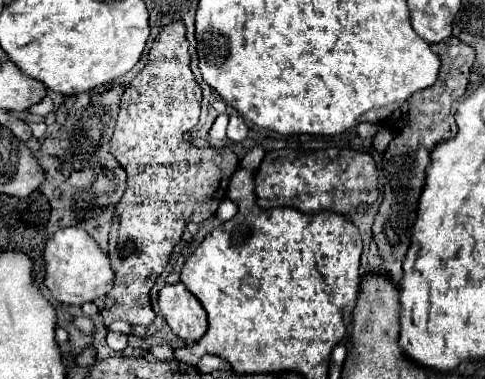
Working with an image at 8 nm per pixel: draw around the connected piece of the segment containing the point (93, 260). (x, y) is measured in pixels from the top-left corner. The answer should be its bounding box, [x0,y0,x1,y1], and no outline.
[45,227,115,305]

